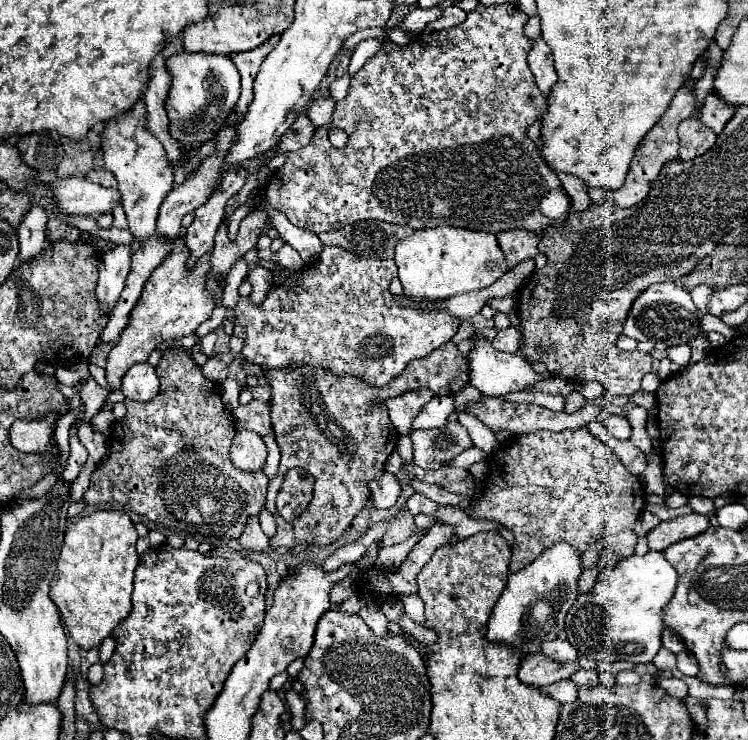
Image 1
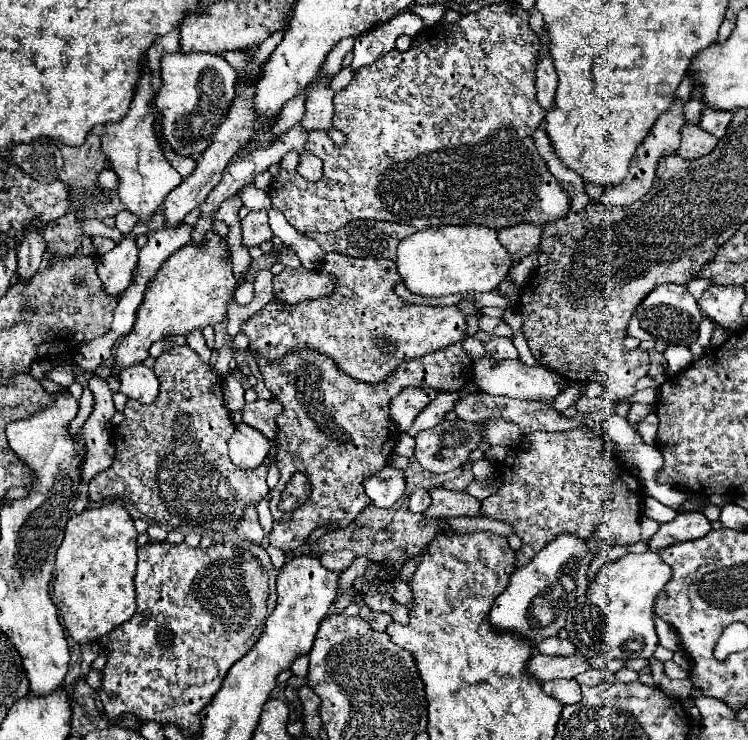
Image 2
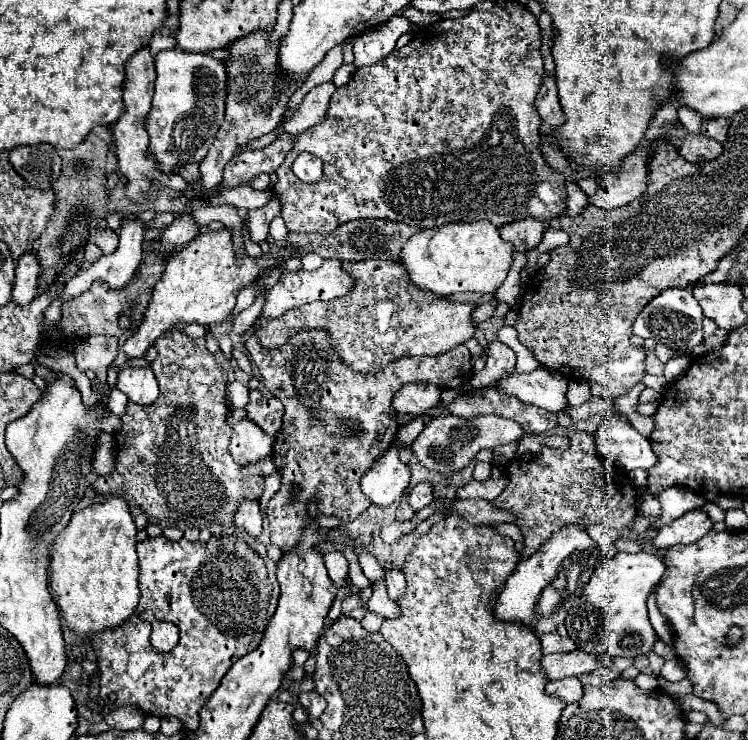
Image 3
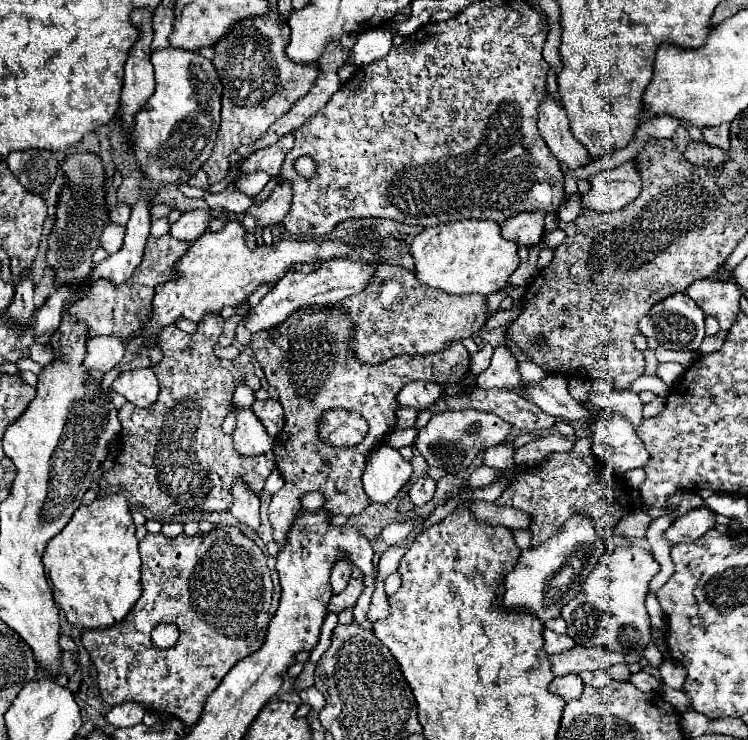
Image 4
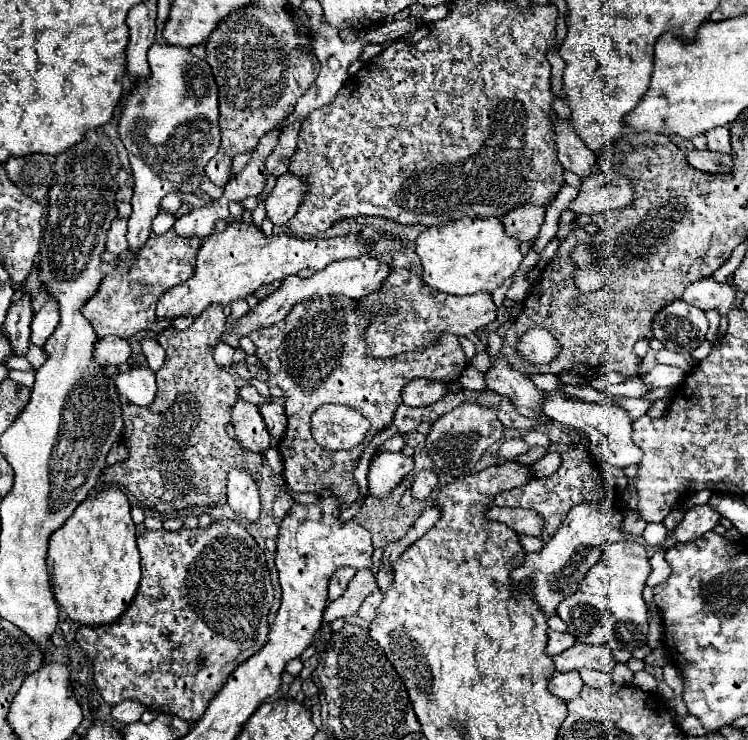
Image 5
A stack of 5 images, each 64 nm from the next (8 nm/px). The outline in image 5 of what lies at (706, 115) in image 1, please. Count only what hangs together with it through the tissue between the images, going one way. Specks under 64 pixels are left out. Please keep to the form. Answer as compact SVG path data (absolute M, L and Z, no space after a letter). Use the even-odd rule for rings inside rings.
M716 128L712 132L706 132L708 138L708 150L712 152L722 152L722 154L730 154L730 132L728 128Z

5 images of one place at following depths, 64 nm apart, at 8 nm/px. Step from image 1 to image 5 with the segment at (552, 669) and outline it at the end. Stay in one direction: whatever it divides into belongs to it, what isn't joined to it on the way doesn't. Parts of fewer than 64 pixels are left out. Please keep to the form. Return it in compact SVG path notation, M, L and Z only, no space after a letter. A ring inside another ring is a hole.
M576 642L566 652L552 658L558 672L568 670L582 670L582 668L594 668L602 672L612 672L616 666L616 658L612 650L606 644L582 644Z

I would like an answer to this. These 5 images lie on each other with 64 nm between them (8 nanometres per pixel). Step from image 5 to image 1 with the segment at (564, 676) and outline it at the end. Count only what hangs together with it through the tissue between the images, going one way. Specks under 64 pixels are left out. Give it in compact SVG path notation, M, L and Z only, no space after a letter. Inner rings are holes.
M560 680L560 682L554 682L554 684L542 686L540 690L542 690L546 696L558 700L560 704L574 702L574 700L578 698L578 686L576 686L572 680Z

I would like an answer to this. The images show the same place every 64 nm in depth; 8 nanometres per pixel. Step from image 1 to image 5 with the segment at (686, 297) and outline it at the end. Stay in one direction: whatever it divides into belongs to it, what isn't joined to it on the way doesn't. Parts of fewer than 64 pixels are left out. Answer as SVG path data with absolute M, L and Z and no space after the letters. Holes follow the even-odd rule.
M674 300L674 304L668 304L668 308L658 312L652 324L652 336L674 352L696 350L706 340L706 332L706 314L696 306L684 304L684 300Z

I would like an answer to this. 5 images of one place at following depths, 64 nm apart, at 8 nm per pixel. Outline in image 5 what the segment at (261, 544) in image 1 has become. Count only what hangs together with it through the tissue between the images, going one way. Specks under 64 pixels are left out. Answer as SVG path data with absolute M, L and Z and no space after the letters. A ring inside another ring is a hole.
M232 468L228 472L228 504L238 512L244 520L256 522L260 514L260 498L258 484L244 468Z

